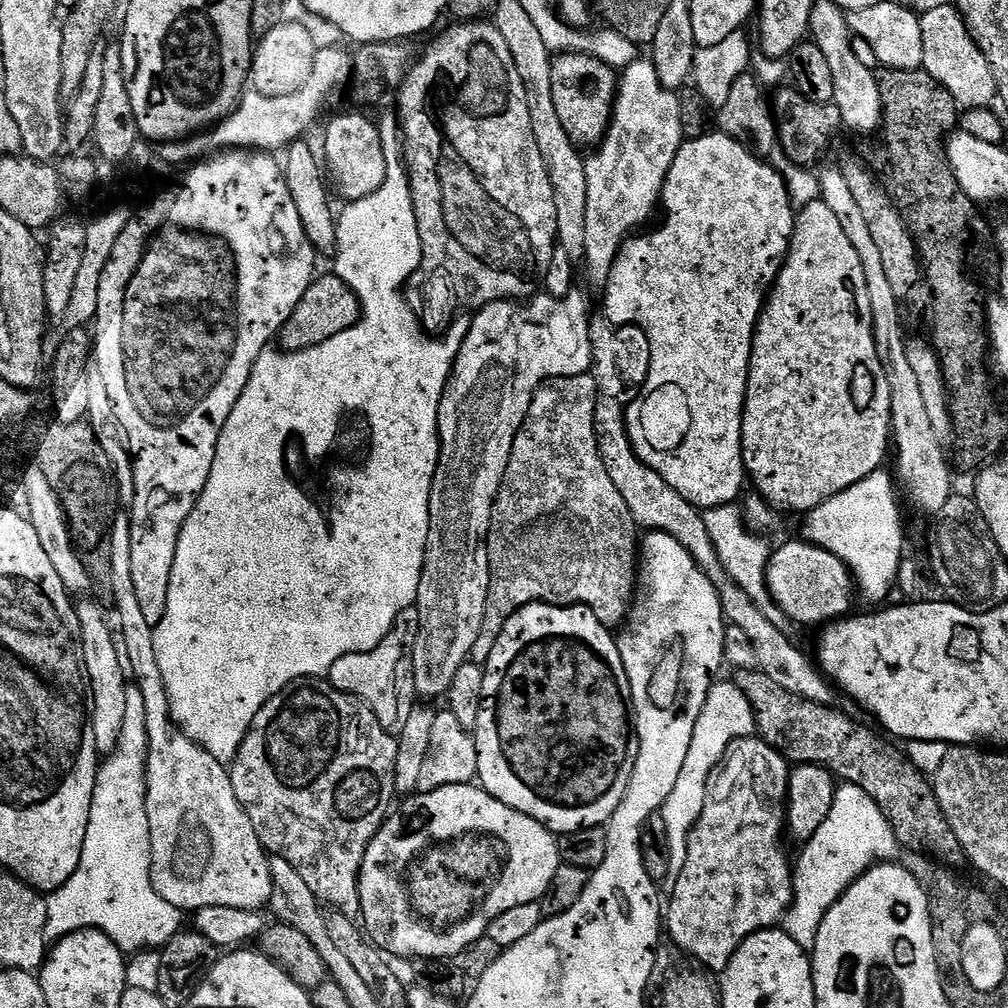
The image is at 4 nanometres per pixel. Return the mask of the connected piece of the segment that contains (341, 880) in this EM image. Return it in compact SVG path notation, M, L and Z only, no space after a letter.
M300 682L295 686L284 688L278 695L271 696L264 703L262 710L258 710L258 714L252 720L252 725L250 725L248 732L244 735L240 749L237 750L235 756L230 761L230 775L234 794L246 814L246 818L250 818L250 822L260 839L263 851L265 853L268 851L268 854L272 856L280 856L288 862L298 872L302 882L306 882L306 886L315 894L321 905L336 906L339 905L336 903L343 898L344 891L348 888L348 883L351 880L353 883L357 879L358 861L361 859L362 850L368 846L370 829L377 822L383 821L386 815L385 809L382 810L380 807L384 804L384 795L390 792L390 785L393 783L397 741L380 727L380 724L371 712L361 707L356 697L346 696L343 692L329 690L327 687L324 687L325 689L311 688L308 684L311 683Z

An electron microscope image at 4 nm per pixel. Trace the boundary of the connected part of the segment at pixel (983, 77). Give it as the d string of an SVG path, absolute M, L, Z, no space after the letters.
M949 6L930 10L919 17L923 71L937 80L952 95L961 109L987 109L997 99L996 79L981 51L973 43L959 11Z

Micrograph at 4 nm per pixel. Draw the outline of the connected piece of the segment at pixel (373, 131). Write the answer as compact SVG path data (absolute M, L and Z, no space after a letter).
M356 112L349 116L336 116L325 126L322 160L326 165L327 175L330 180L332 175L332 180L340 191L341 201L351 202L366 198L376 192L384 181L386 169L379 129L375 123L372 125Z

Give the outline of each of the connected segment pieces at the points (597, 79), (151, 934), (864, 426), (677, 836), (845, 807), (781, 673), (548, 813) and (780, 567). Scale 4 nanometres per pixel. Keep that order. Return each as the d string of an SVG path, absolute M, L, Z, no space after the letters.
M565 52L551 57L550 94L562 130L576 146L597 145L608 129L617 93L618 76L613 69L593 57Z
M113 751L108 761L96 769L96 785L90 802L88 825L84 835L82 854L78 870L56 892L47 897L44 922L45 941L55 942L66 934L83 928L96 928L117 944L125 954L140 953L145 950L159 950L170 938L181 931L183 913L161 900L154 890L152 881L146 878L146 844L142 839L142 809L146 787L146 760L143 755L131 756L128 752Z
M816 199L810 202L809 205L799 209L795 213L794 223L792 225L792 237L788 241L786 249L786 255L783 257L782 263L779 265L780 273L776 276L776 285L772 288L772 293L767 293L766 299L763 301L762 307L759 309L756 320L756 333L753 334L752 340L750 336L750 351L748 352L748 371L746 373L746 387L744 390L744 414L740 417L740 454L744 458L744 471L750 484L753 484L755 495L764 500L765 503L772 505L773 508L784 512L801 512L801 514L807 514L812 509L817 508L824 500L828 500L834 494L838 494L842 490L846 490L850 486L854 486L860 480L865 480L870 475L873 475L877 471L876 468L884 460L884 451L889 451L890 448L890 417L892 415L892 407L890 402L883 395L876 396L876 380L878 384L878 372L876 361L875 342L872 337L872 310L868 303L868 290L869 285L864 284L864 272L860 269L860 259L862 259L861 253L853 250L852 245L849 243L846 234L843 232L842 227L839 224L838 218L834 213L829 212L826 205L824 205L821 199Z
M713 683L700 717L696 719L696 729L688 746L686 760L678 774L673 790L665 798L662 809L664 816L664 834L668 838L668 880L675 882L678 874L682 874L682 866L686 866L688 853L688 835L700 817L704 805L704 794L708 785L708 775L718 761L724 757L724 751L735 740L752 738L757 735L755 718L750 704L745 700L733 683Z
M841 783L835 789L827 814L816 825L816 832L803 845L804 853L801 854L800 861L797 864L795 861L794 864L792 900L782 921L782 928L794 938L794 942L798 942L798 946L805 950L811 949L816 940L816 932L824 921L830 905L838 900L862 873L877 862L888 862L893 859L891 850L884 848L884 832L886 834L885 818L875 804L869 801L868 796L857 785Z
M727 578L721 580L721 584L720 582L718 584L718 593L723 619L731 627L740 630L751 642L755 667L778 686L782 686L782 689L788 691L790 695L816 704L831 705L833 689L829 681L813 665L813 669L808 665L807 658L772 626L771 622L756 609L759 607L732 580Z
M527 604L525 608L517 608L503 623L496 641L492 644L492 649L488 652L488 661L483 661L482 664L484 669L482 698L478 710L478 722L474 729L476 775L479 787L485 788L490 795L498 798L498 802L534 818L553 834L607 825L628 788L630 771L630 708L626 703L625 689L622 687L619 643L614 639L613 633L598 622L595 614L581 604L571 606Z
M792 540L789 544L782 545L777 552L775 549L768 557L764 582L771 603L776 603L796 624L824 626L849 615L853 611L854 581L848 568L837 556L824 548L800 540Z

